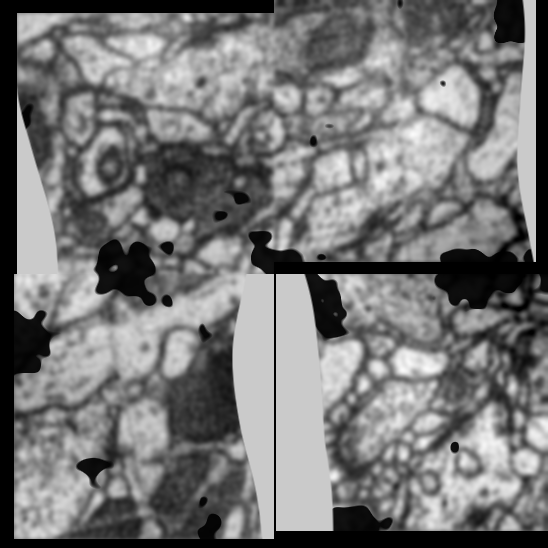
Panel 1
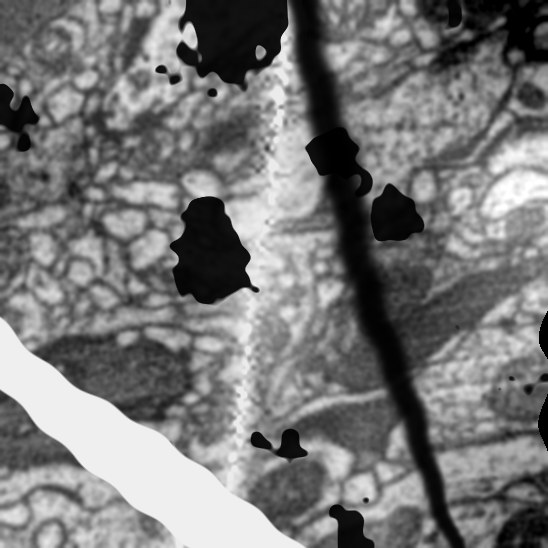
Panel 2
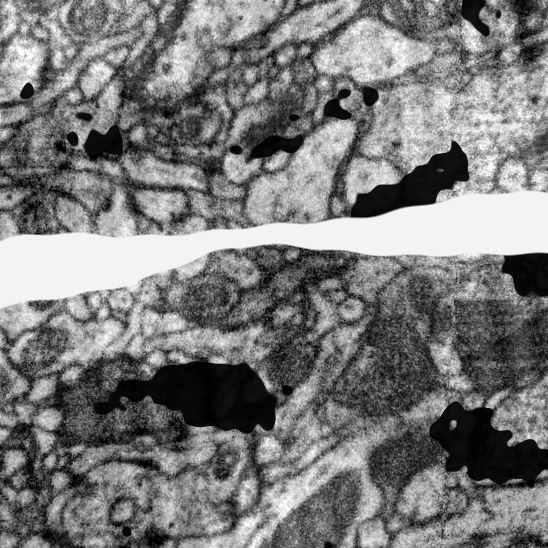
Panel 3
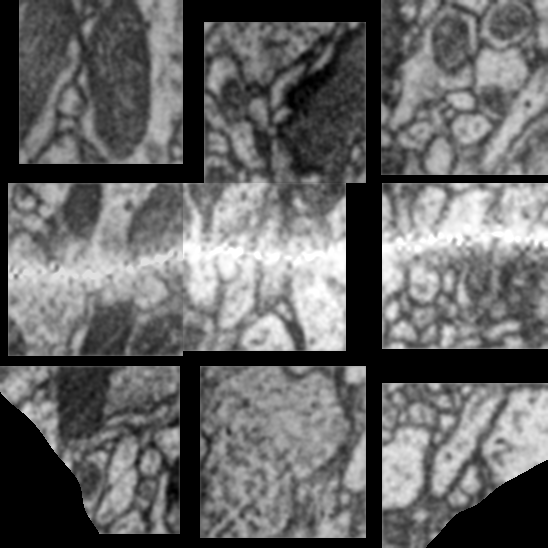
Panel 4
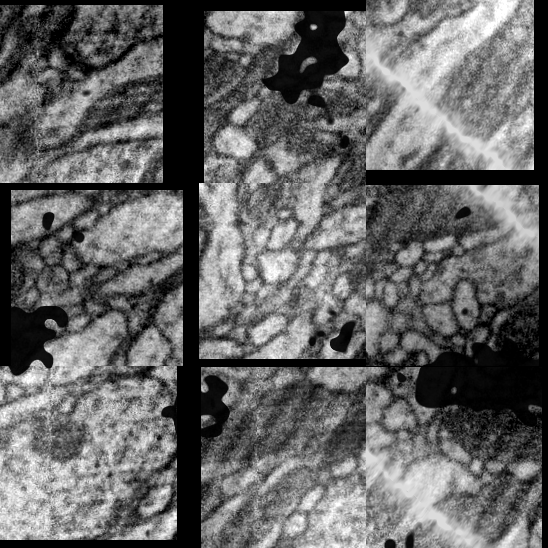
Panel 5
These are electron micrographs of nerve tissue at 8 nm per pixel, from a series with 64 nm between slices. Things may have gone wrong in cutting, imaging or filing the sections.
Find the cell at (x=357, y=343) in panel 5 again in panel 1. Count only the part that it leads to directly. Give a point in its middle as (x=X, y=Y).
(x=476, y=318)

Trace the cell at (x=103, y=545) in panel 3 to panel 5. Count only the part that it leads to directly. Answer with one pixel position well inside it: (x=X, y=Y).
(x=508, y=272)

